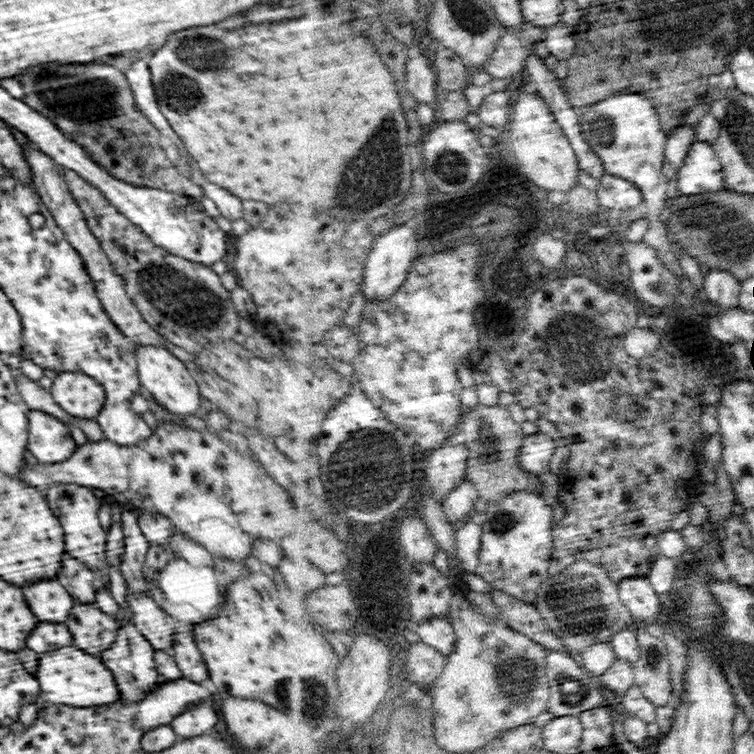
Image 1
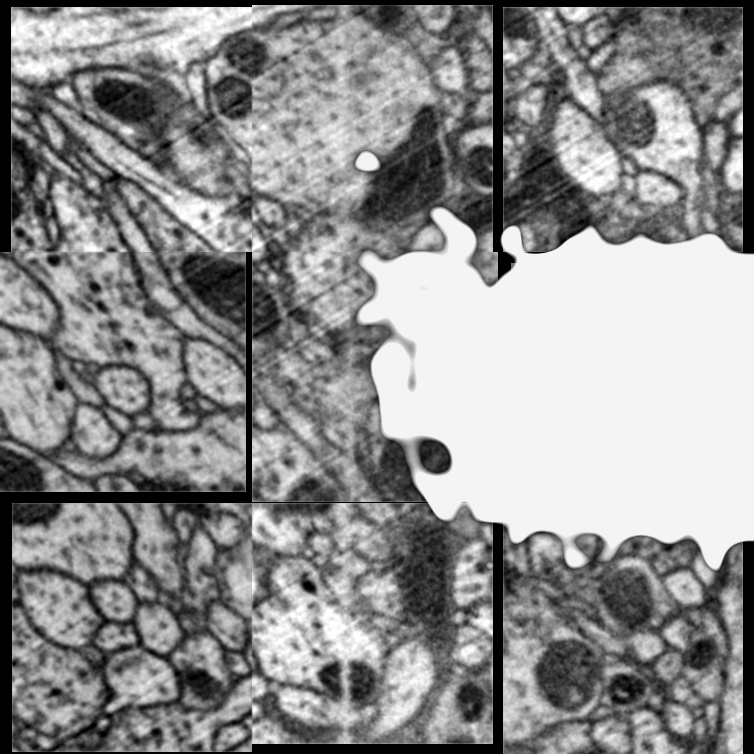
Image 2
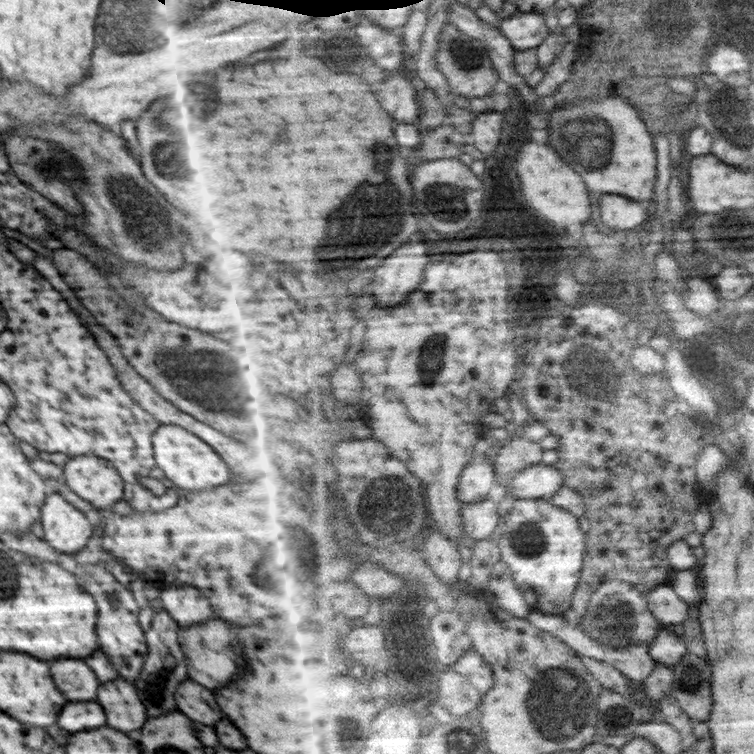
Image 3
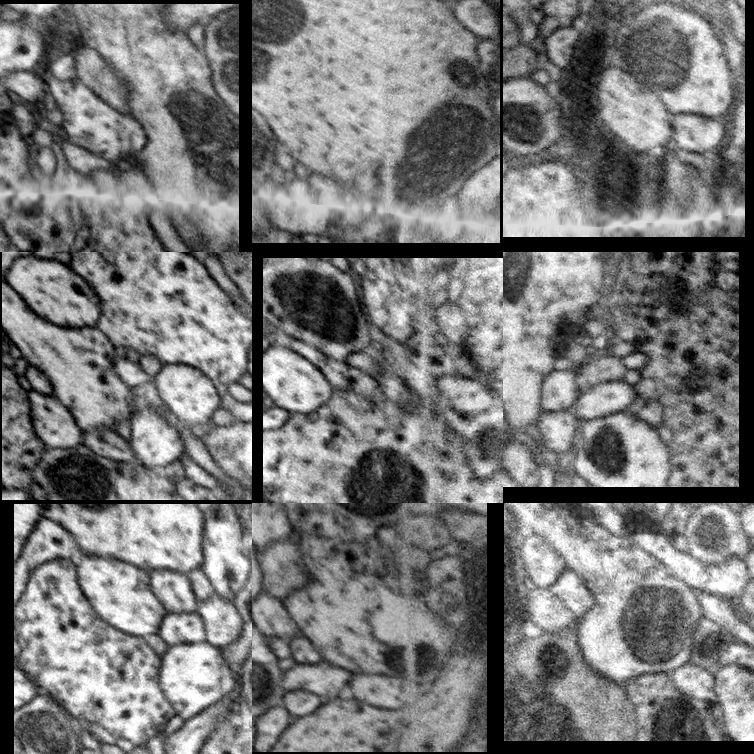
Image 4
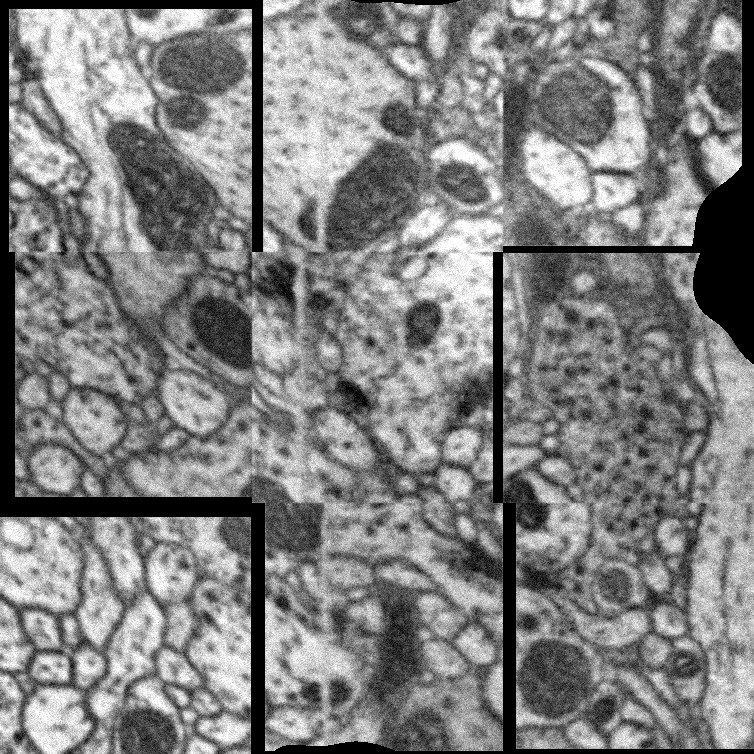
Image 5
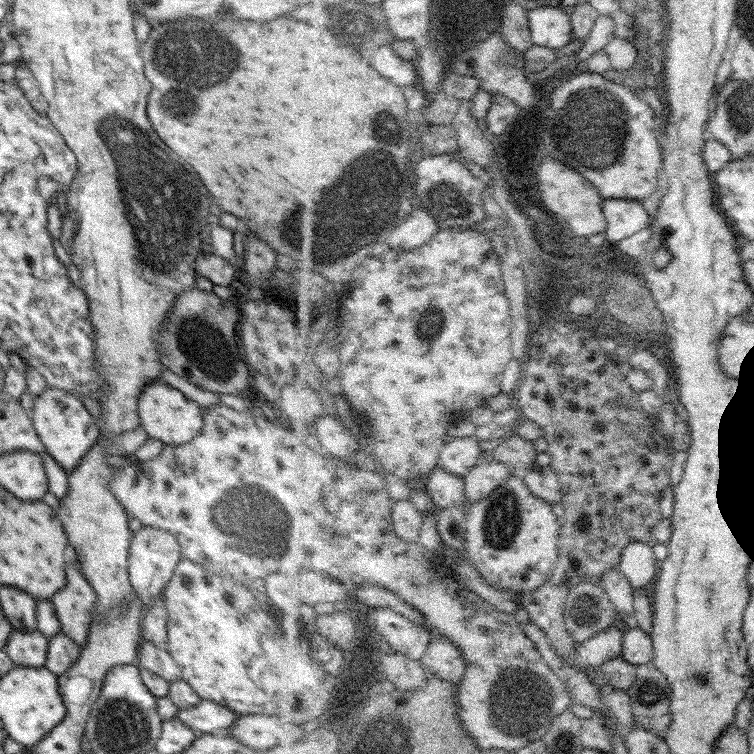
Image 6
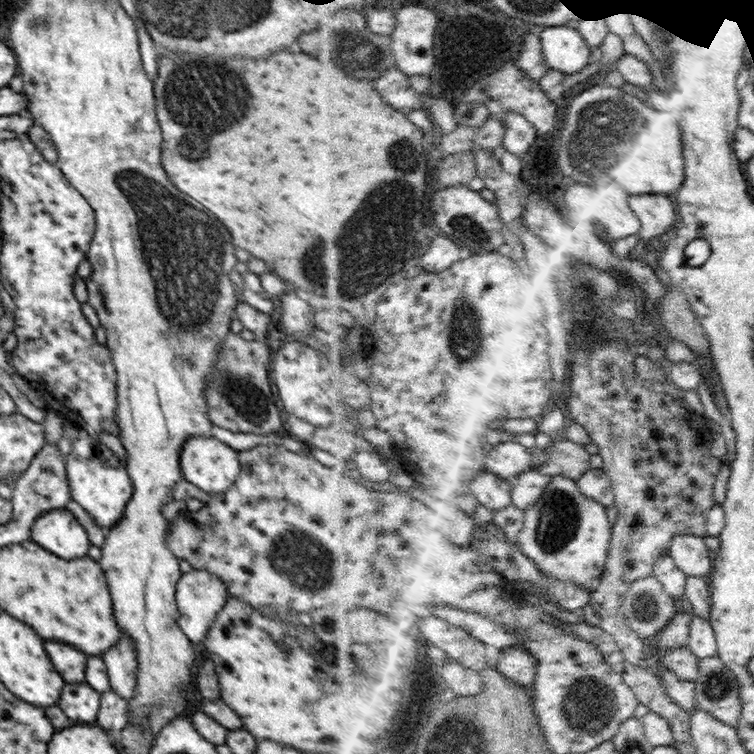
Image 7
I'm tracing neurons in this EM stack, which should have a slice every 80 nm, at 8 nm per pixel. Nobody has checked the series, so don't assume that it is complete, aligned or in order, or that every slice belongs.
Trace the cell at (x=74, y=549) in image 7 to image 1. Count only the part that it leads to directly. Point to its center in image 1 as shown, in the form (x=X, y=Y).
(x=49, y=440)

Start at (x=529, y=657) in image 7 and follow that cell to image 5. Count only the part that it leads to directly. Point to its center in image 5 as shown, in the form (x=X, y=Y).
(x=476, y=642)

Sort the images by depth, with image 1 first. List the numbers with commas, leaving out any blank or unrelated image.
1, 2, 3, 4, 5, 6, 7

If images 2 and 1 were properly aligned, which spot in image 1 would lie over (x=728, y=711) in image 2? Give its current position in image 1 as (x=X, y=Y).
(x=680, y=717)

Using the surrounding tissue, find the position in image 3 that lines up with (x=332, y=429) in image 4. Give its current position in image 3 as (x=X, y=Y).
(x=229, y=509)

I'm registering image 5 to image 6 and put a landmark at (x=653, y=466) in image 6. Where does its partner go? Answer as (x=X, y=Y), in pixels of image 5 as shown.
(x=667, y=442)

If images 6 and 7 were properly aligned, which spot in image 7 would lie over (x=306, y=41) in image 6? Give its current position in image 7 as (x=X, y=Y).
(x=317, y=79)

